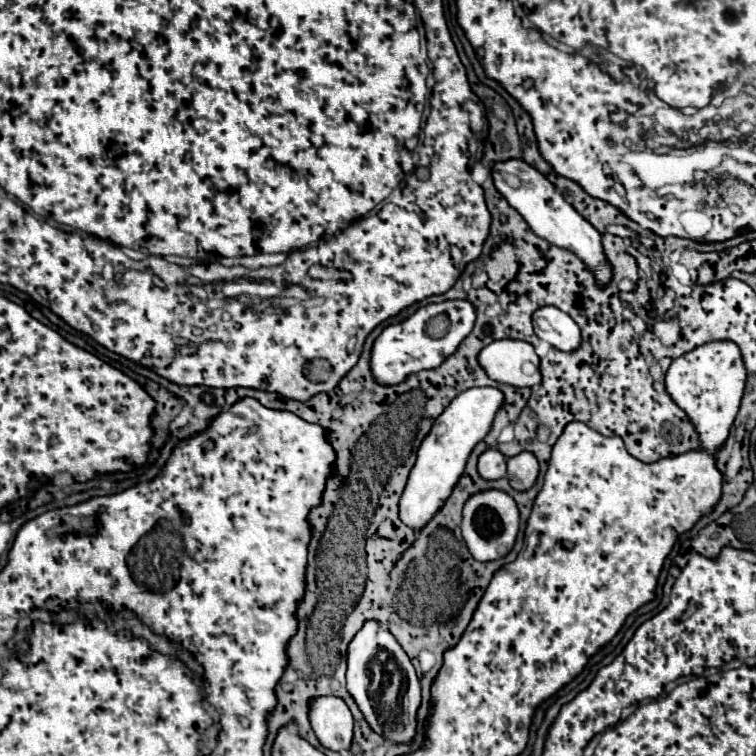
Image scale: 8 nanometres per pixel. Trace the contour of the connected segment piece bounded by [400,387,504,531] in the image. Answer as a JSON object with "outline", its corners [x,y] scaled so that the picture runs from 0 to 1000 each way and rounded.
{"outline":[[[624,512],[603,522],[595,530],[595,536],[587,541],[587,546],[579,554],[574,554],[569,573],[558,581],[553,591],[550,612],[542,623],[537,647],[529,657],[529,687],[542,700],[548,702],[558,700],[593,660],[598,644],[614,626],[619,602],[630,591],[630,586],[638,583],[648,570],[651,554],[661,541],[664,530],[667,525],[656,512]]]}

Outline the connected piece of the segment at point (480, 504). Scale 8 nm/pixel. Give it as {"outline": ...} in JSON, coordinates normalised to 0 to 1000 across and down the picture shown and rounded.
{"outline":[[[643,647],[627,652],[616,665],[614,665],[614,687],[611,687],[611,710],[630,742],[651,742],[667,737],[685,708],[685,671],[680,660],[661,647]]]}

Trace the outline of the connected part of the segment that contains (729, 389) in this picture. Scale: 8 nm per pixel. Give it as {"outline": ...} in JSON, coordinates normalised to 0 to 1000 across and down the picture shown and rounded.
{"outline":[[[942,451],[889,478],[881,493],[881,517],[902,538],[921,570],[929,570],[929,591],[952,594],[979,538],[987,507],[987,488],[979,462],[968,451]]]}

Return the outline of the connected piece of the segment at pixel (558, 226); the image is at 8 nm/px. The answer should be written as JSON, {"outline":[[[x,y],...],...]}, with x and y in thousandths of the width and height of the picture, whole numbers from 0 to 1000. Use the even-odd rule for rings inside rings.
{"outline":[[[693,210],[659,213],[651,218],[651,237],[656,253],[675,269],[675,274],[680,274],[693,287],[693,292],[712,313],[728,319],[735,327],[746,327],[762,335],[778,351],[778,356],[786,358],[791,374],[799,377],[807,372],[807,351],[799,343],[794,308],[749,266],[749,258],[741,255],[712,224],[698,218]]]}

